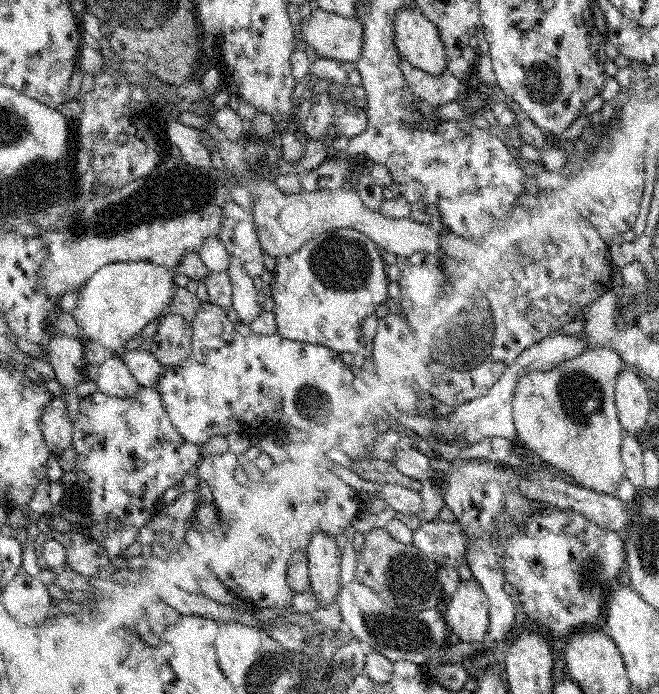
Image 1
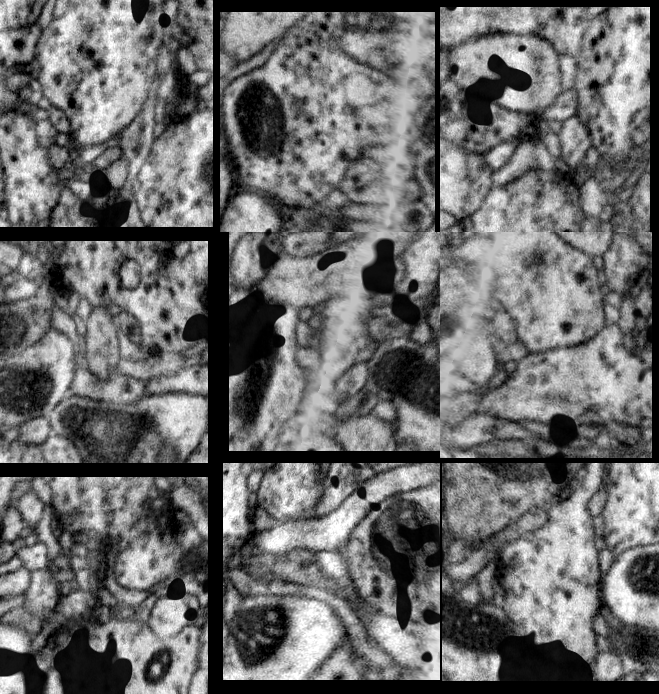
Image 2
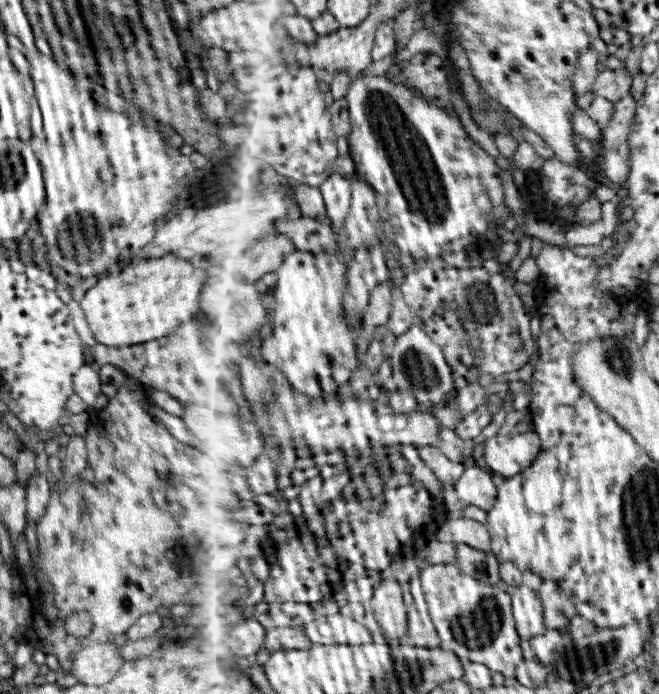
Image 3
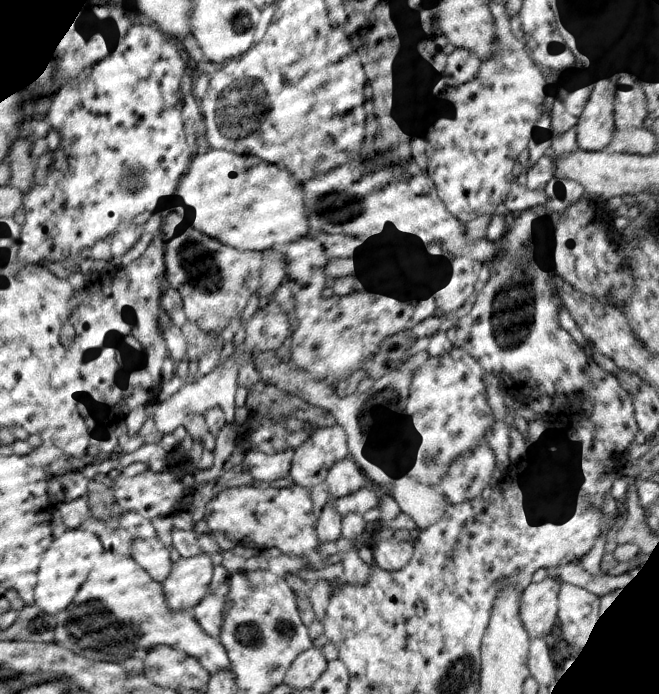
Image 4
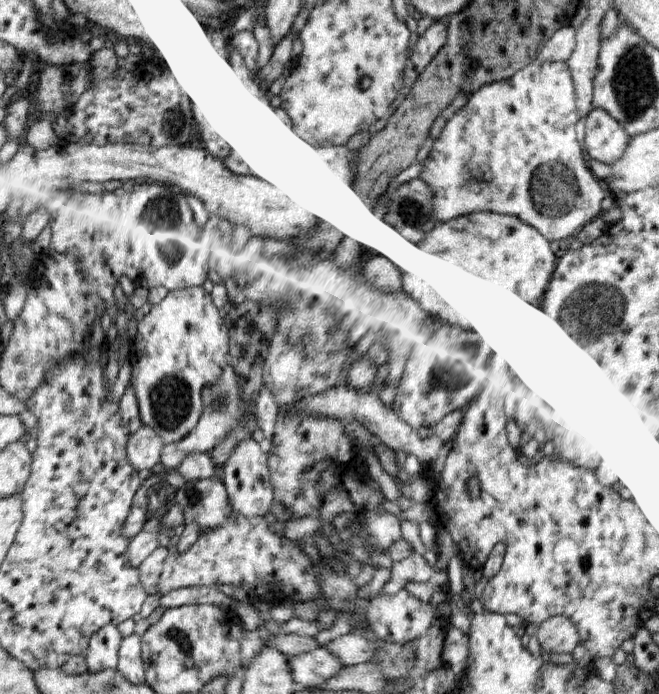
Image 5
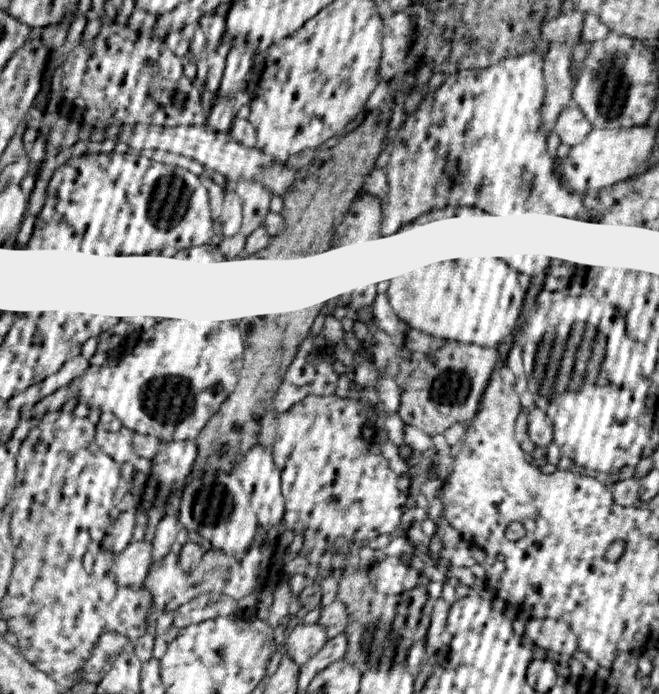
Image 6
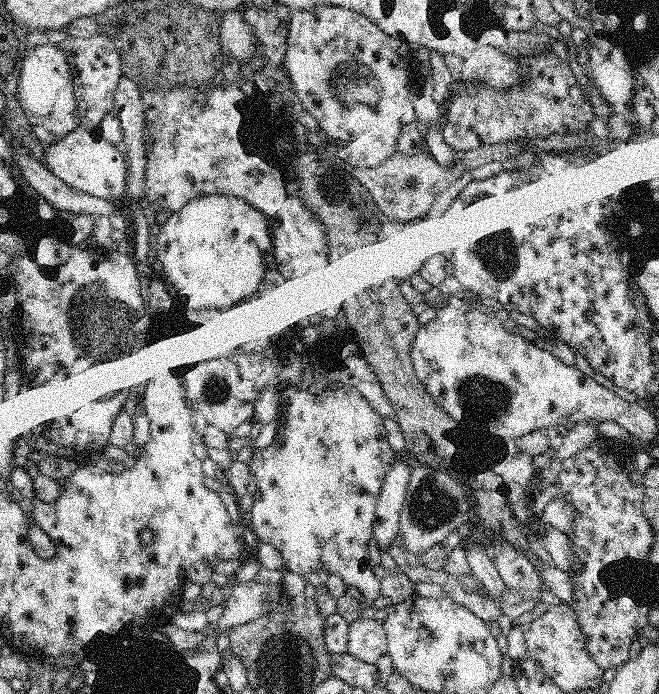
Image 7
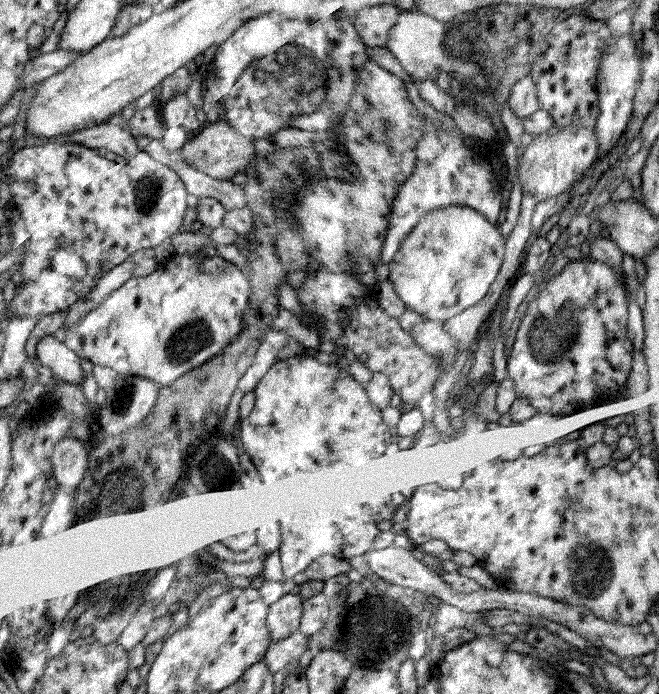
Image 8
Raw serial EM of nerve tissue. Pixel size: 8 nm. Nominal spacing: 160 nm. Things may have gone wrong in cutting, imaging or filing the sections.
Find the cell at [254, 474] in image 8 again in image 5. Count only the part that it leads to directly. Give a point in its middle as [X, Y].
[245, 475]

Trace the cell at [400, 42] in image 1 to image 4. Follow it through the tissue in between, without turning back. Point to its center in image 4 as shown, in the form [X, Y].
[594, 129]

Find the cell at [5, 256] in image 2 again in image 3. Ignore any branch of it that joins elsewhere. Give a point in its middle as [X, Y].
[475, 486]

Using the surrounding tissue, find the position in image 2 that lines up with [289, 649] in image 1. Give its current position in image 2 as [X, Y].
[148, 407]

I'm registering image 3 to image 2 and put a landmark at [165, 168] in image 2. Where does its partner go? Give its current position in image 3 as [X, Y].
[451, 147]

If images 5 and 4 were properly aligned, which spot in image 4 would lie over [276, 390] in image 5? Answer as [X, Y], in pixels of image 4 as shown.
[342, 382]

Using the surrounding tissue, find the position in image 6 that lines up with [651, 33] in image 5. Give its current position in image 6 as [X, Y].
[637, 21]

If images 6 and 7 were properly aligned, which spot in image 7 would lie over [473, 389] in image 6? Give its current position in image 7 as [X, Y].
[180, 384]

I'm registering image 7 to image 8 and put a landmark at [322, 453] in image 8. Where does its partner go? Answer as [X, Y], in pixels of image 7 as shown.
[318, 486]

